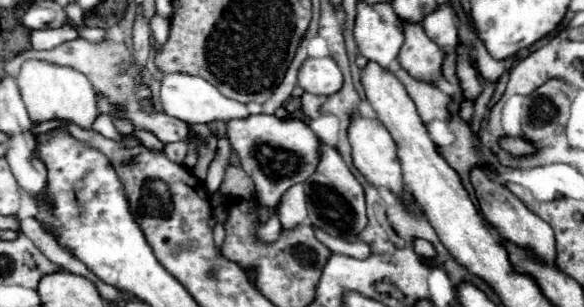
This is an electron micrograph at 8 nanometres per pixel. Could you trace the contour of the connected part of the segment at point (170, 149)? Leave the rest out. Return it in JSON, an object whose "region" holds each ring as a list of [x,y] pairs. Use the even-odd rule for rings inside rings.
{"region":[[[177,141],[177,143],[167,143],[165,145],[165,155],[175,163],[182,164],[187,153],[188,145],[185,141]]]}

